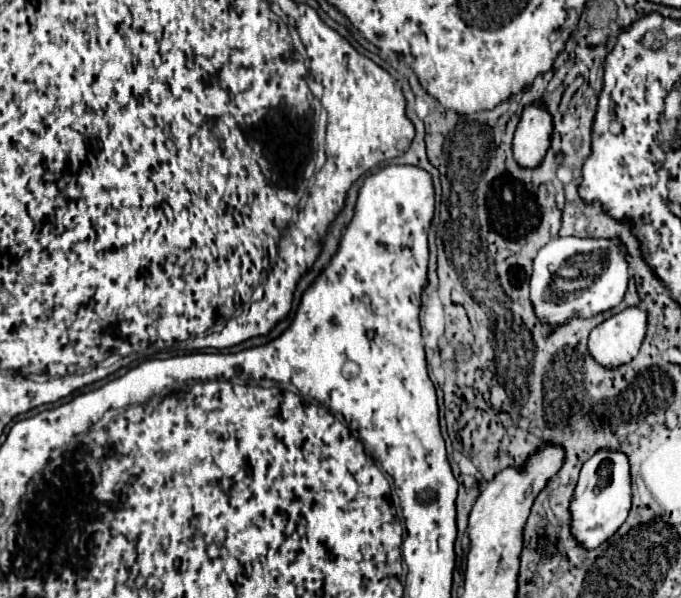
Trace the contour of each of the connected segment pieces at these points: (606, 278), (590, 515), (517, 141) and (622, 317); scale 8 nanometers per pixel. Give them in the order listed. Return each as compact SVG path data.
M556 237L542 247L534 259L530 299L534 311L538 311L538 319L542 319L546 327L552 327L554 323L566 323L566 319L572 317L592 317L616 307L624 299L628 281L630 263L618 237Z
M598 449L582 467L580 479L570 503L570 513L574 519L574 537L582 547L598 547L626 521L630 511L630 463L628 455L622 451Z
M542 105L524 109L514 135L514 159L522 167L536 167L548 151L552 135L552 119Z
M626 307L600 323L588 339L590 355L604 367L616 367L636 357L648 331L648 311Z

